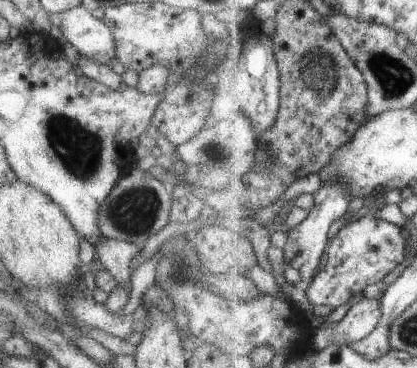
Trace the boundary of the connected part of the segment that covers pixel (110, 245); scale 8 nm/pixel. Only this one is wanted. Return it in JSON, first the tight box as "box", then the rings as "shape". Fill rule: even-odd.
{"box":[95,239,142,284],"shape":[[[104,239],[95,247],[95,261],[113,274],[118,284],[130,282],[132,269],[129,263],[141,251],[142,246],[115,239]]]}

